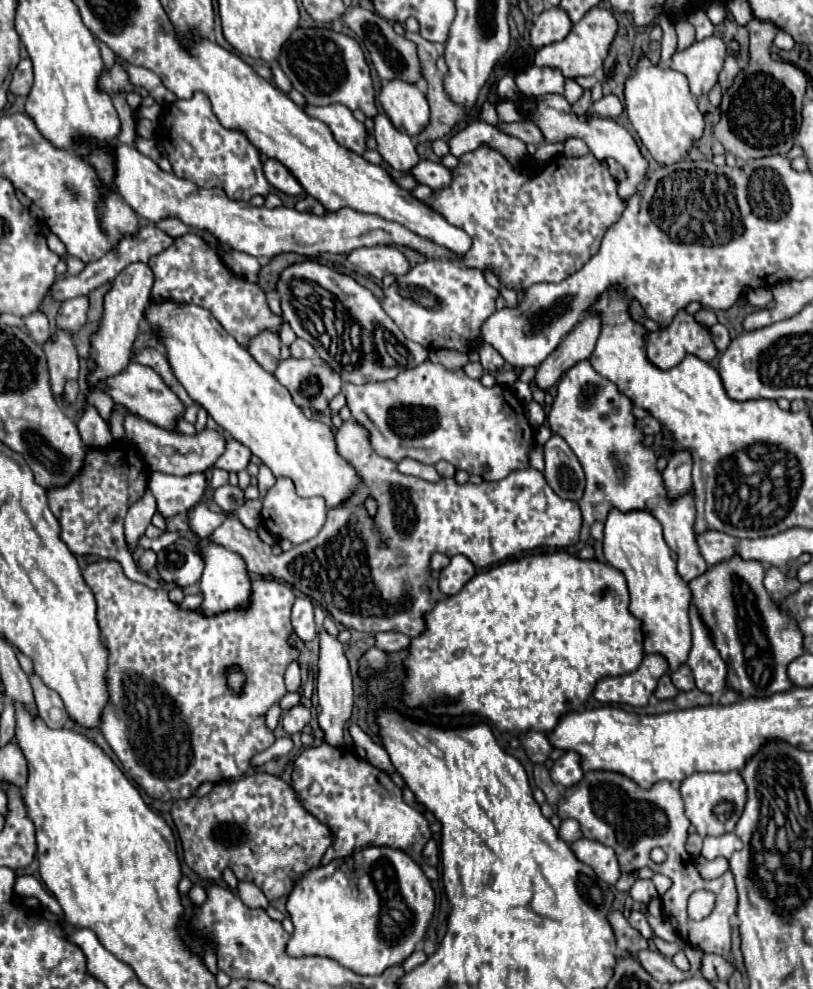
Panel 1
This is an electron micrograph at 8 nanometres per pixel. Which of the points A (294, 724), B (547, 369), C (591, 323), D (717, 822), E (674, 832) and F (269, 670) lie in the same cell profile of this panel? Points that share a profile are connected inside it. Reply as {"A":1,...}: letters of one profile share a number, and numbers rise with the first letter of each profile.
{"A":1,"B":2,"C":2,"D":3,"E":4,"F":5}

